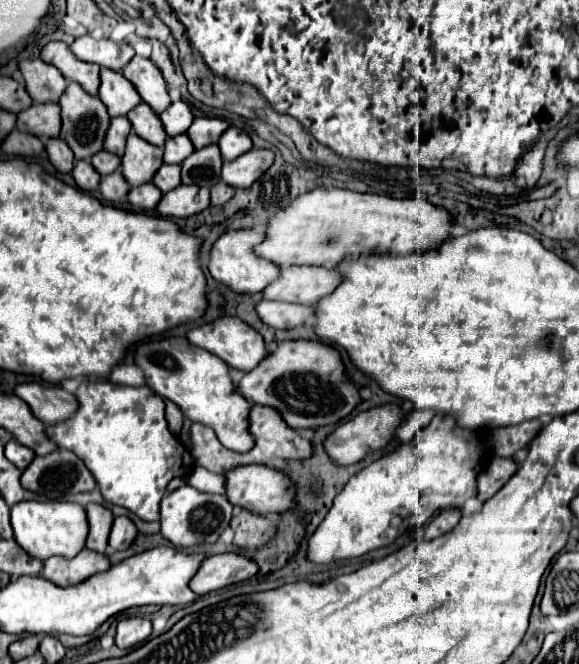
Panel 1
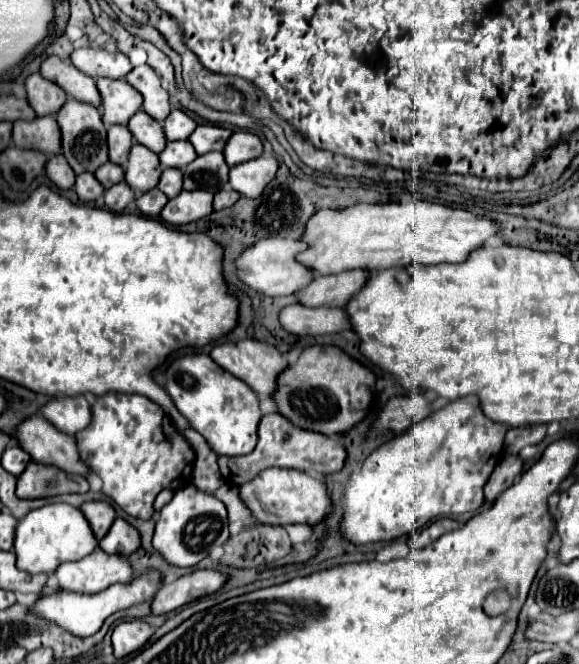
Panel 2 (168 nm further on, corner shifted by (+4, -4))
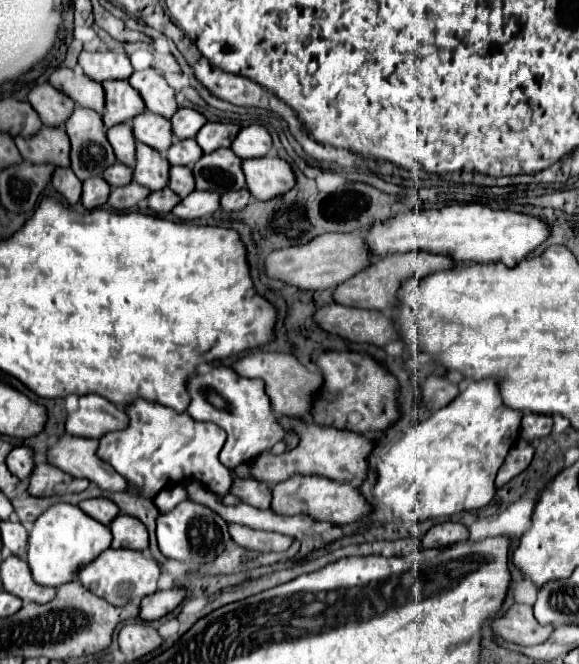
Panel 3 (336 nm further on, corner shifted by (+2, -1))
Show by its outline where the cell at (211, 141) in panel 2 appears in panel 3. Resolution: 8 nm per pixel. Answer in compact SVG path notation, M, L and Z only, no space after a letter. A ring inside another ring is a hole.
M208 122L202 126L202 130L196 134L198 146L210 154L218 148L228 148L232 140L236 138L240 126L238 124L222 124L222 122Z

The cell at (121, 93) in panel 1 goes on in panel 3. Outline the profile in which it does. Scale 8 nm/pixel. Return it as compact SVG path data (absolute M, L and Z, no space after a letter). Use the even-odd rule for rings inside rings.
M106 80L106 112L104 126L112 128L122 122L130 122L134 116L146 110L142 96L128 84L128 80Z

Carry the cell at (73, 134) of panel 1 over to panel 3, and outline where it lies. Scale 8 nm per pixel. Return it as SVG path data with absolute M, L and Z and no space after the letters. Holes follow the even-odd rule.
M76 106L70 120L66 120L66 132L72 144L70 168L82 182L102 176L102 172L116 162L112 146L106 138L102 116L98 112Z

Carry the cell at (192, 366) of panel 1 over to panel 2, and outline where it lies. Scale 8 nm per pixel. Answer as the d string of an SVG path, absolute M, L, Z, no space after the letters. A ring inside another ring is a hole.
M204 353L174 359L164 375L164 389L172 397L176 409L208 441L216 455L248 455L256 447L256 429L262 413L258 409L258 399L244 381L224 371Z

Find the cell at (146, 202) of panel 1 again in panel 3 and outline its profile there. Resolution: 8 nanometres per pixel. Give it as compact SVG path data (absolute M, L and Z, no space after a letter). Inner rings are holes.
M162 188L158 192L152 192L148 196L148 206L156 212L156 214L168 214L172 212L172 208L180 202L178 194L174 194L170 188Z

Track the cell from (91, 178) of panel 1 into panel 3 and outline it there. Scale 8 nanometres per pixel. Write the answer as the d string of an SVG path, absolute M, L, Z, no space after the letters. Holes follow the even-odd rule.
M90 178L90 182L84 182L84 192L82 192L82 204L86 210L100 208L108 202L110 186L104 178Z

